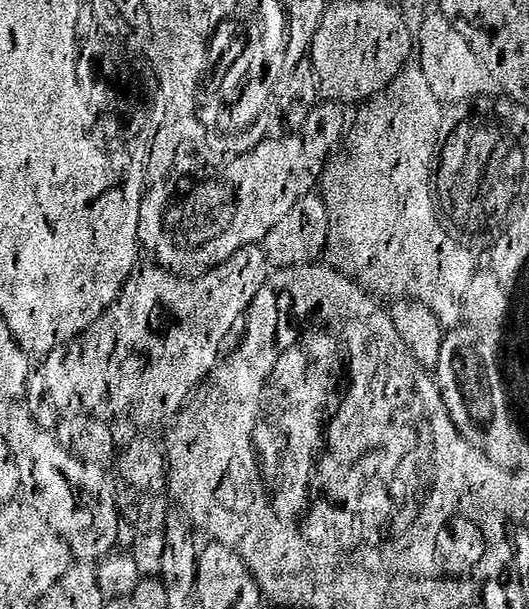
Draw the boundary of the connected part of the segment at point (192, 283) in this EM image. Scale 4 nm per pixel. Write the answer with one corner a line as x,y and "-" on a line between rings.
260,246
238,250
238,254
231,256
225,264
219,264
213,272
207,272
205,276
197,276
195,278
176,276
173,272
167,272
165,268
159,266
151,267
141,267
139,270
133,272
131,278
124,283
124,288
120,291
120,297
81,336
76,337
72,343
65,344
63,348
54,350
43,361
44,369
42,369
42,375
46,386
50,390
50,398
54,398
54,406
58,406
61,417
93,416
99,420
109,422
129,420
130,423
137,424
140,428
152,428
155,424
165,423
164,425
167,425
169,421
180,415
185,405
193,399
197,389
207,381
208,377
211,376
216,368
216,365
220,363
222,359
220,347
223,346
224,339
235,330
236,323
239,320
241,323
247,317
248,309
251,308
254,298
262,290
262,286
270,275
268,255
264,253
263,247

